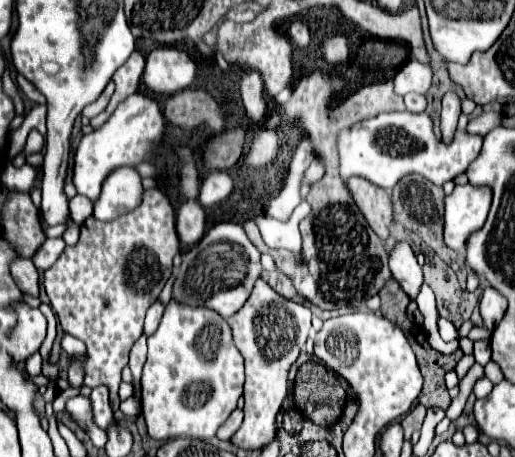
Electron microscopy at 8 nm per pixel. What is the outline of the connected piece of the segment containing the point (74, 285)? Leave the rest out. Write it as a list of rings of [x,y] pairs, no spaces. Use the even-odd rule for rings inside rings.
[[[147,190],[145,196],[143,196],[143,202],[141,202],[141,206],[139,206],[139,210],[133,210],[131,214],[125,214],[123,218],[117,218],[115,222],[109,222],[109,224],[107,224],[107,222],[99,222],[97,218],[89,216],[89,218],[81,224],[81,238],[79,238],[79,244],[73,246],[73,248],[67,246],[65,252],[59,256],[59,260],[57,260],[49,270],[45,270],[43,286],[45,286],[45,292],[47,292],[49,300],[51,300],[53,310],[57,312],[57,318],[59,318],[59,322],[61,322],[61,328],[63,328],[67,334],[71,334],[71,336],[81,338],[81,340],[87,344],[85,386],[95,388],[95,386],[105,384],[105,386],[109,388],[111,408],[113,408],[113,410],[119,410],[119,396],[117,396],[117,390],[119,390],[119,384],[121,384],[121,370],[123,370],[123,366],[125,366],[127,360],[129,360],[129,350],[131,350],[131,346],[133,346],[135,340],[143,334],[145,312],[147,312],[149,306],[159,298],[159,294],[161,294],[161,290],[163,290],[167,278],[171,276],[171,262],[173,262],[173,256],[179,252],[179,234],[177,234],[177,228],[175,228],[175,226],[177,226],[177,216],[175,216],[175,210],[173,210],[169,198],[167,198],[163,192],[159,192],[159,190]]]

